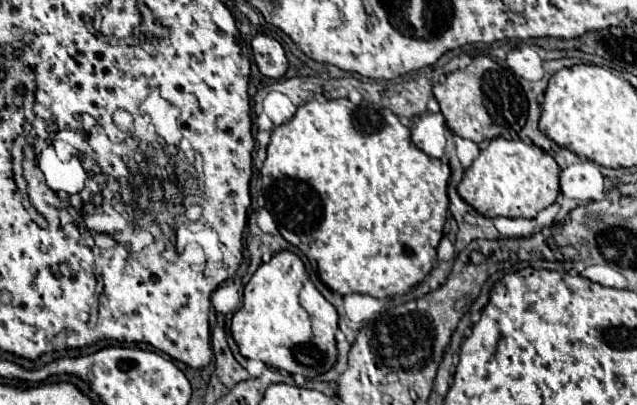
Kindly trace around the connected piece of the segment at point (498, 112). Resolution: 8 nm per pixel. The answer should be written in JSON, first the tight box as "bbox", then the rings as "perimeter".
{"bbox":[433,57,527,143],"perimeter":[[[475,57],[473,65],[453,71],[437,87],[433,95],[441,105],[451,133],[483,143],[493,137],[511,137],[519,133],[527,121],[527,97],[511,69],[501,67],[489,57]]]}

